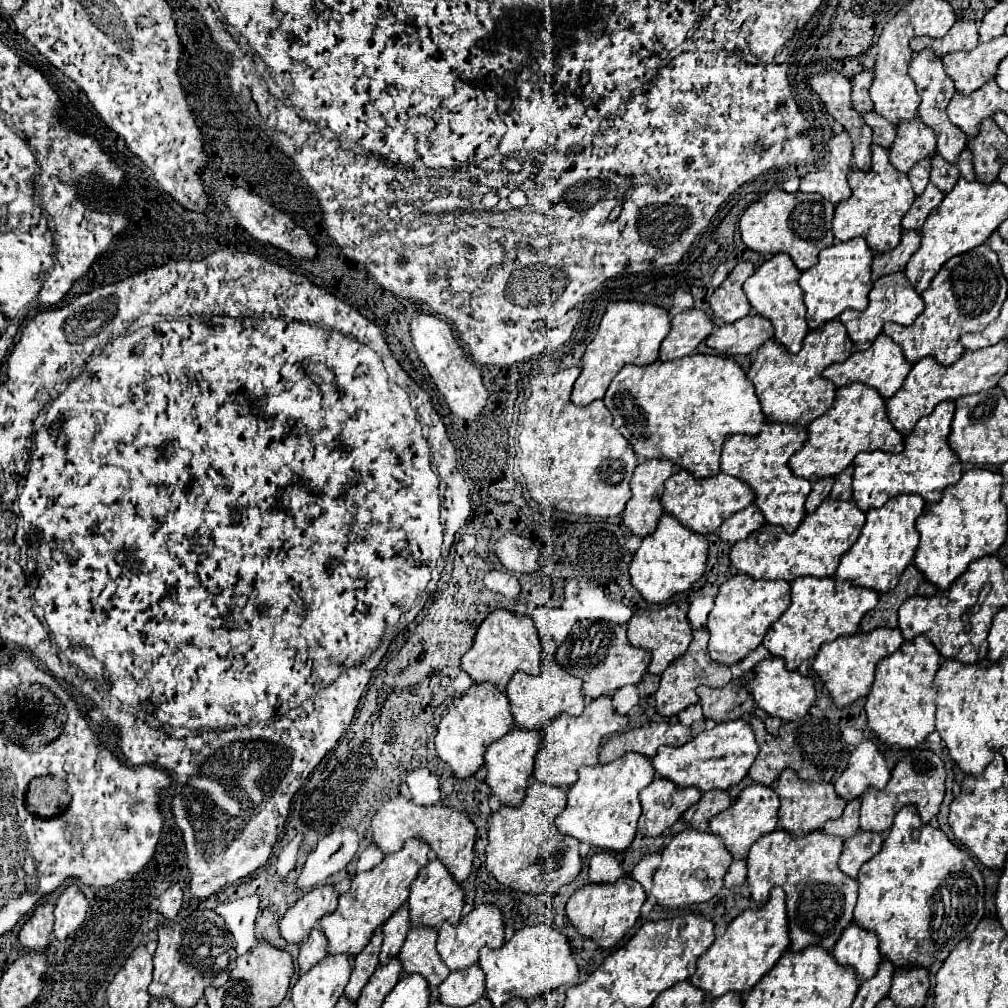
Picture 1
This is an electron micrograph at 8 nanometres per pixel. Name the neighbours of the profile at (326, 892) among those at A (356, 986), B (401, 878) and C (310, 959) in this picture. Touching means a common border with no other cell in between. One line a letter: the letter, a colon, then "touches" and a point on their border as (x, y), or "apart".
A: apart
B: touches (330, 913)
C: touches (309, 935)

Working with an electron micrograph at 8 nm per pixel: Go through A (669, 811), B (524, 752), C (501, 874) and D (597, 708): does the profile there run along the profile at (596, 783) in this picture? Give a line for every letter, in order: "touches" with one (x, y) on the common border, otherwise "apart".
A: touches (640, 804)
B: apart
C: touches (557, 817)
D: touches (577, 773)

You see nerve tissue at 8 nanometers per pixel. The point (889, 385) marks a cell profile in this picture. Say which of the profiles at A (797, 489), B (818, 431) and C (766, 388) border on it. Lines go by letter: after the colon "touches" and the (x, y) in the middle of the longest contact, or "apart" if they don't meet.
A: apart
B: touches (866, 385)
C: touches (832, 364)

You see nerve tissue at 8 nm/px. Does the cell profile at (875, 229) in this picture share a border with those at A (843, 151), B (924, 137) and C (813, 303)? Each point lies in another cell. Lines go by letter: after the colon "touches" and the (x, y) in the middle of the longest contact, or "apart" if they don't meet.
A: touches (849, 188)
B: touches (893, 165)
C: touches (858, 237)

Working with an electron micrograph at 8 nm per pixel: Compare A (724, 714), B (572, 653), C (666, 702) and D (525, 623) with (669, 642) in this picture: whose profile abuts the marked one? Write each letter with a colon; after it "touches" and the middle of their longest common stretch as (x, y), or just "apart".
A: apart
B: touches (639, 648)
C: touches (679, 656)
D: apart

